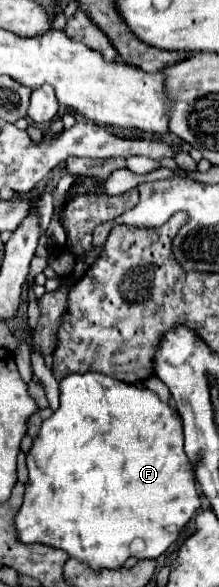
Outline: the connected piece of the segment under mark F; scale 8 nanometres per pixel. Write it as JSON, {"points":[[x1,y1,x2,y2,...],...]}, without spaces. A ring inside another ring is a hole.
{"points":[[98,372,72,374,72,376,66,376,66,378,60,380,60,408,48,420,44,420,40,434,34,440,34,446,26,456,26,464,28,464,30,478,28,478,28,484,26,484,22,508,16,514,18,538,24,544,46,544,46,546,52,546,52,548,60,548,60,550,68,552,70,556,90,564,94,570,98,570,98,566,120,568,130,556,136,558,136,560,146,560,146,558,154,560,154,558,162,556,174,542,178,542,180,532,184,530,188,520,202,506,202,498,200,498,200,492,196,488,194,464,184,454,184,434,182,434,182,420,180,420,178,412,170,404,162,402,148,388,136,388,132,384,118,382,118,380,114,380,106,374,98,374]]}

